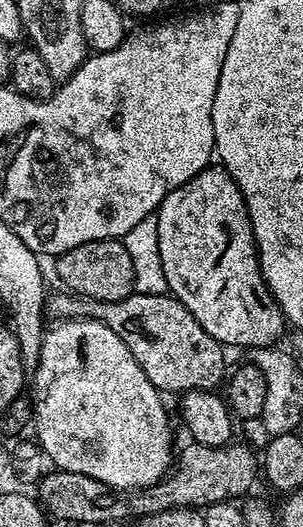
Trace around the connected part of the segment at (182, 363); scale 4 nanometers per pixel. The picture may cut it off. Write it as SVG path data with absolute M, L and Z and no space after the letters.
M69 291L59 292L47 298L47 316L56 317L52 319L60 321L88 318L110 327L110 331L114 331L114 335L118 335L118 339L122 339L122 343L130 347L130 355L138 359L138 367L146 371L146 379L150 379L150 383L154 383L154 387L160 390L161 394L183 395L189 389L216 391L225 384L225 346L206 335L206 331L202 331L198 319L194 319L194 315L186 311L186 307L177 297L168 293L133 291L121 301L100 302L88 300Z

